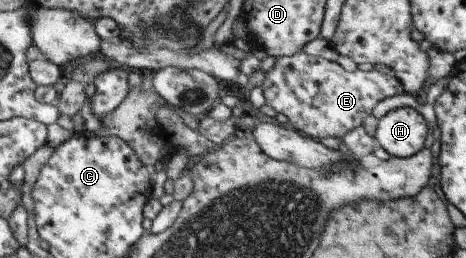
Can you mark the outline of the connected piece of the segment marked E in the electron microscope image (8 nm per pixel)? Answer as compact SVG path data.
M305 52L295 56L277 59L273 67L266 72L260 81L266 104L271 106L287 125L292 126L308 137L323 140L327 136L344 138L351 130L364 126L364 122L373 114L375 106L389 96L403 94L406 92L397 77L389 77L377 70L356 70L348 72L337 62L331 62L321 56L312 56Z

